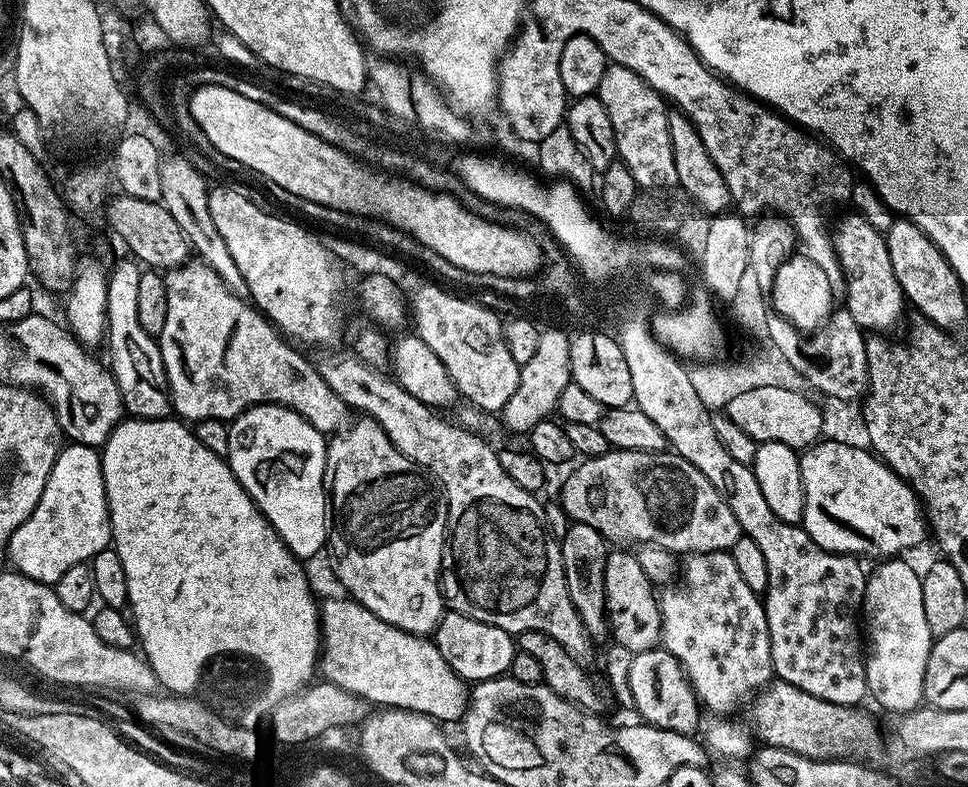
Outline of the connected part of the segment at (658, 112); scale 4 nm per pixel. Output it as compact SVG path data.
M609 63L606 74L602 74L602 82L598 86L596 95L600 97L602 106L606 106L606 114L610 114L610 126L614 126L614 138L616 139L616 155L619 163L625 164L630 170L630 174L634 174L634 182L637 189L640 190L652 190L648 188L673 188L677 187L676 179L678 178L678 170L674 170L674 150L670 146L670 126L668 125L668 114L670 111L669 105L666 103L663 96L660 93L654 91L646 81L639 77L633 70L630 70L626 66Z

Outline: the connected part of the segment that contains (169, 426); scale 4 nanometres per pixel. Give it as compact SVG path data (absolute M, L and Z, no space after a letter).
M125 418L120 421L120 425L110 434L110 438L102 445L100 452L100 461L102 462L102 478L106 486L106 502L108 503L108 513L110 514L110 522L112 523L112 544L116 549L118 558L122 558L122 566L126 566L126 586L128 587L127 607L132 608L130 611L130 620L134 625L134 631L138 637L138 648L145 660L154 670L157 685L161 689L167 690L169 693L178 696L191 696L194 686L196 686L196 672L200 672L201 666L206 666L208 660L216 660L222 658L226 654L228 648L237 648L240 652L252 652L252 657L260 656L260 660L264 660L264 664L268 664L268 672L272 672L272 684L276 684L276 688L284 688L284 692L288 695L288 688L299 692L313 679L312 675L317 675L318 661L320 658L320 649L322 647L322 637L320 635L320 604L316 596L312 593L312 588L308 585L308 576L304 573L301 561L294 553L284 545L284 539L274 530L274 526L270 526L270 522L258 510L258 506L250 498L250 494L238 482L238 478L232 473L232 467L228 464L227 459L222 456L215 456L210 450L206 450L206 446L202 446L202 442L198 442L195 431L187 423L181 422L176 418L165 418L163 420L137 420L135 418Z

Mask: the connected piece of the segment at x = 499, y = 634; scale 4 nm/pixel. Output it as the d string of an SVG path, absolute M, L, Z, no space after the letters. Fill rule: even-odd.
M451 610L445 611L438 622L434 642L438 646L438 654L446 658L450 670L454 670L466 682L494 680L497 676L505 675L511 669L512 659L518 650L513 633Z

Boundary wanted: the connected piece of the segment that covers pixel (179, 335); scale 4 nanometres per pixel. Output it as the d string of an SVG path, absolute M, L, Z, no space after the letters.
M192 258L177 268L167 269L163 278L166 282L166 326L162 326L158 343L168 379L168 393L172 396L172 411L181 421L214 418L231 422L239 412L256 404L284 404L325 434L335 434L349 423L350 409L330 386L326 386L315 363L307 360L299 347L289 343L259 308L235 296L210 265Z

